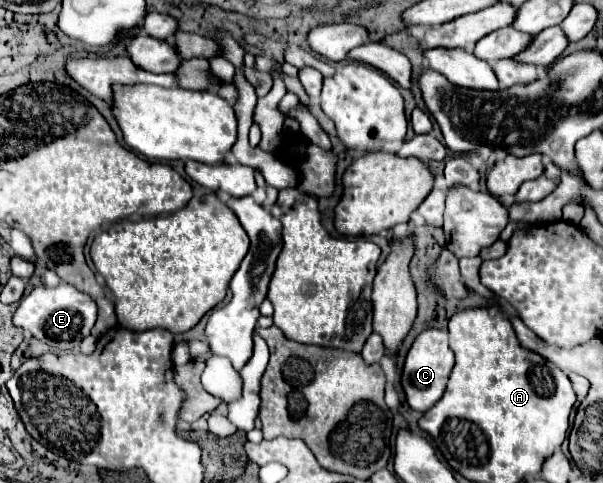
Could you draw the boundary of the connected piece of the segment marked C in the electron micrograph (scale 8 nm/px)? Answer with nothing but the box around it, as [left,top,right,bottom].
[402,328,454,412]

